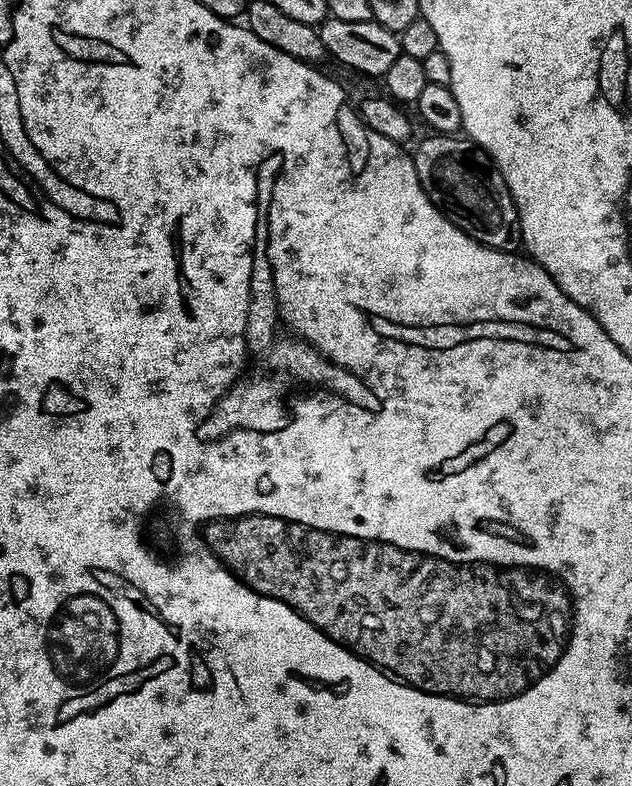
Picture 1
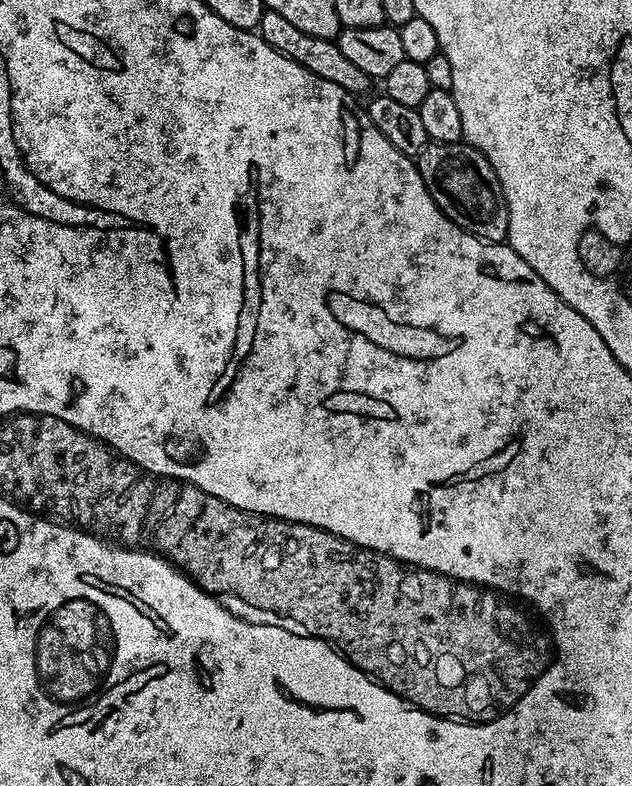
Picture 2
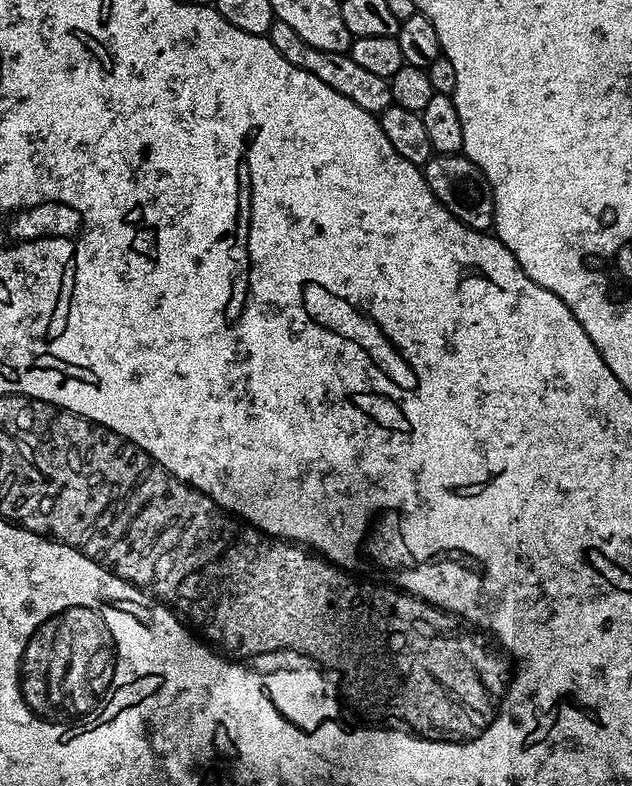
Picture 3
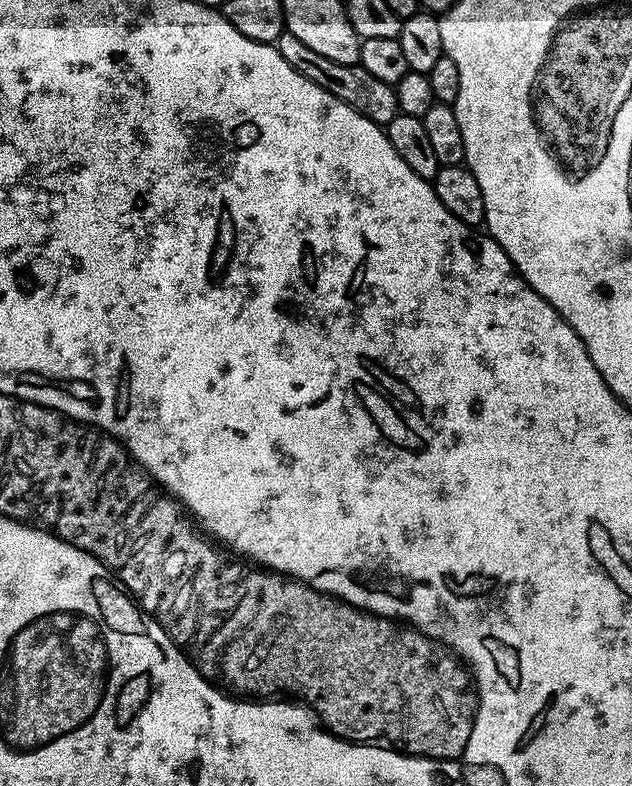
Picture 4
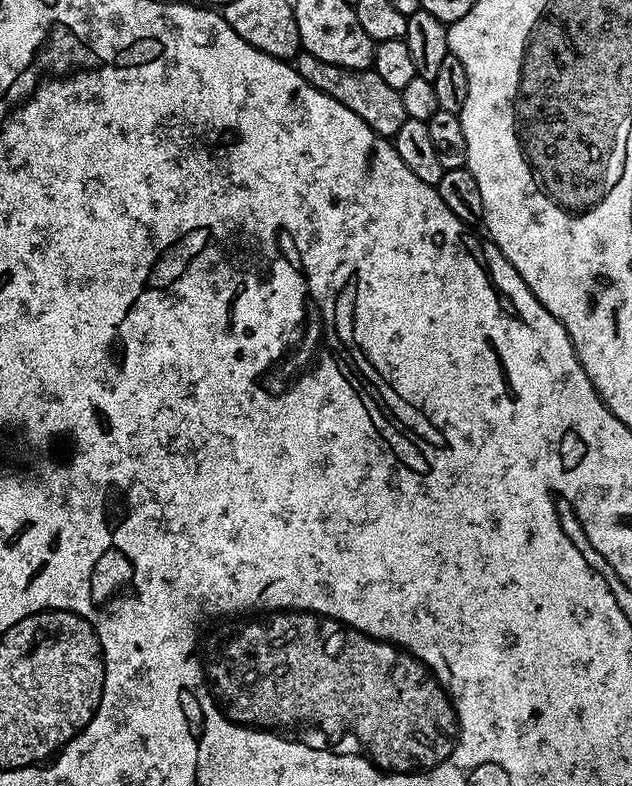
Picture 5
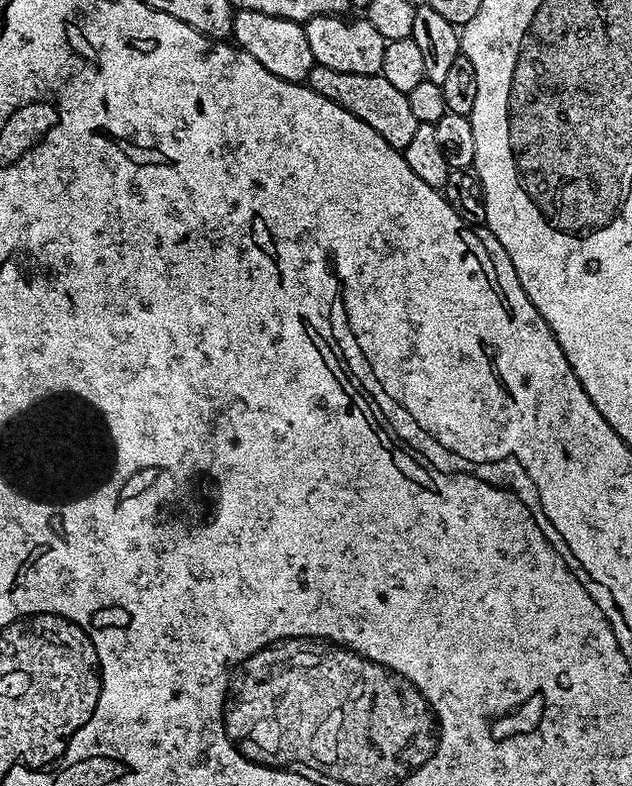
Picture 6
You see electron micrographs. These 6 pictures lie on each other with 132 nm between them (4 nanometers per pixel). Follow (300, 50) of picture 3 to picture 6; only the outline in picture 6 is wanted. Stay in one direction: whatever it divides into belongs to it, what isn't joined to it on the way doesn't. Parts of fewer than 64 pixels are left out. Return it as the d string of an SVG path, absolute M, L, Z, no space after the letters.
M316 63L310 70L306 84L314 90L314 94L322 94L322 98L330 98L334 106L342 106L342 110L366 122L366 126L370 126L370 130L386 138L386 142L392 148L402 150L414 139L414 130L418 130L420 123L418 118L414 118L408 94L398 90L391 82L386 82L384 76L346 74L342 70L330 70L330 66Z

